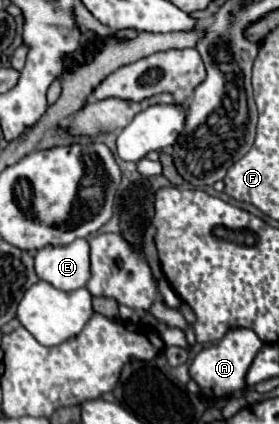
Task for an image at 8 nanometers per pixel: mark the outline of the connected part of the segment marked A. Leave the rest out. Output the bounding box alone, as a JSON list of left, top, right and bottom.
[189,327,263,399]

